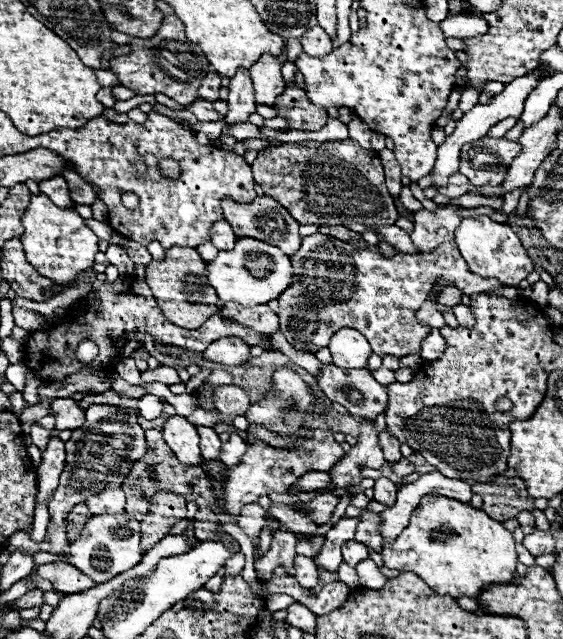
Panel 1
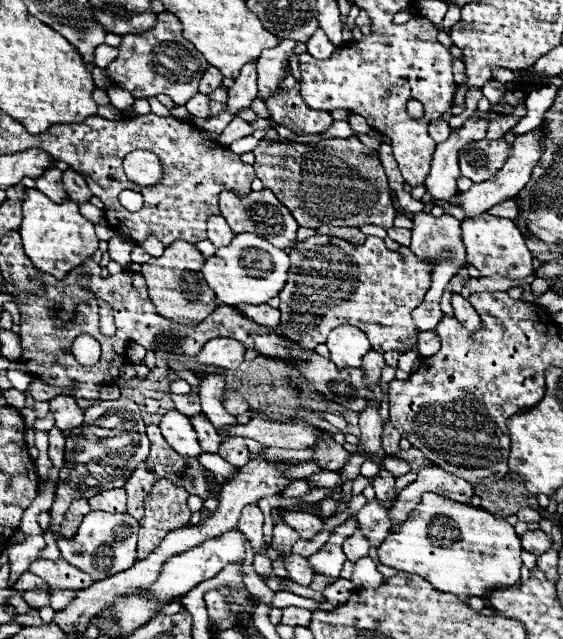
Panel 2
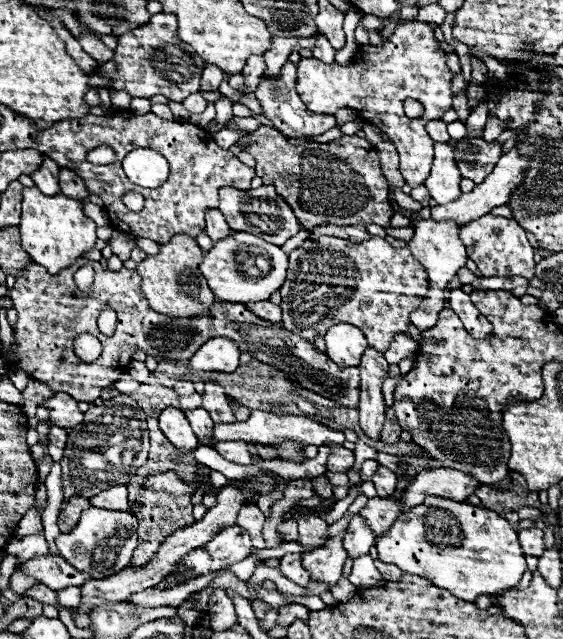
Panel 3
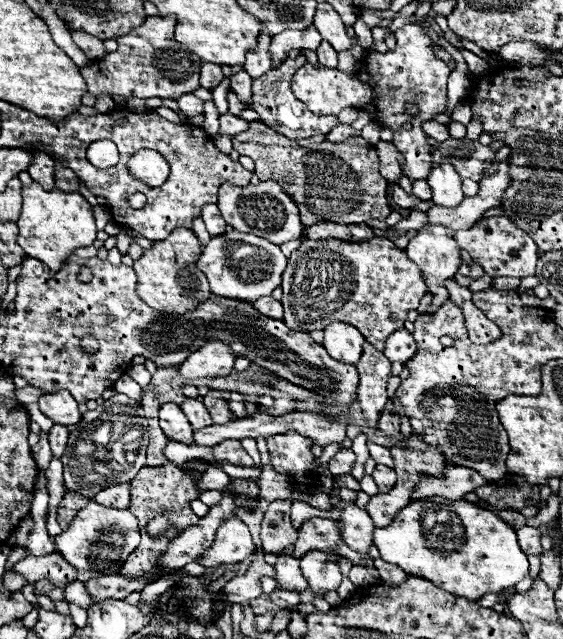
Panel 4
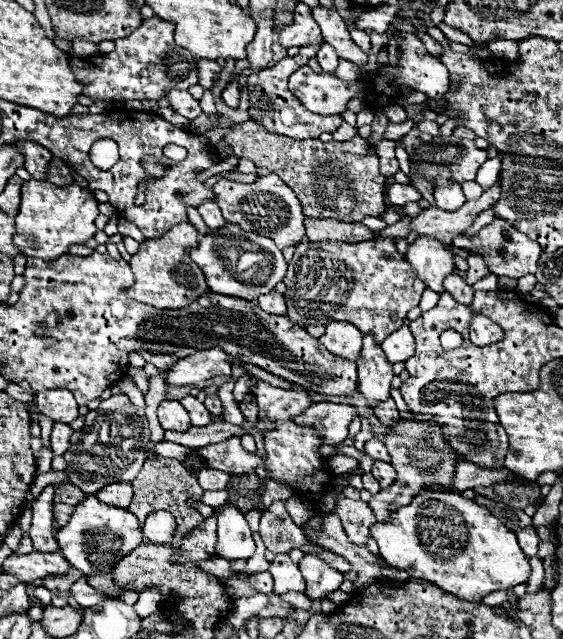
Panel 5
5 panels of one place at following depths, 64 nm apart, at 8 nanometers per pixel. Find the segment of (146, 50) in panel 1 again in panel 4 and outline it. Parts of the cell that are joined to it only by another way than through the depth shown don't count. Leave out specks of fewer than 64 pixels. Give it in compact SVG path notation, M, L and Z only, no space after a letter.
M148 16L146 22L138 28L134 28L132 32L118 36L118 50L108 54L104 60L94 60L88 68L80 68L80 74L86 80L88 92L92 92L94 96L100 94L108 94L108 96L124 96L124 98L170 98L176 100L182 94L190 94L196 88L200 88L200 66L202 60L190 52L188 48L184 48L180 42L174 40L174 26L176 26L176 16Z

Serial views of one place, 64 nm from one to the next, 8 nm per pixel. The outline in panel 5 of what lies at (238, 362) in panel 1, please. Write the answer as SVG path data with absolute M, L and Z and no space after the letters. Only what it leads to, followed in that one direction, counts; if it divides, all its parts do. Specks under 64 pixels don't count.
M218 346L194 352L168 370L168 386L192 386L214 376L230 376L230 360Z

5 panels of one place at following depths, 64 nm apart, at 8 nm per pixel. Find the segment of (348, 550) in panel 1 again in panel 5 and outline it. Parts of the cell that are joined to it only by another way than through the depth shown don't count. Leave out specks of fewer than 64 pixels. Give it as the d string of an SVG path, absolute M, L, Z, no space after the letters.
M340 498L336 502L336 514L342 520L348 540L352 544L366 546L368 538L370 538L370 526L376 524L376 518L374 518L372 510L368 510L368 504L360 502L360 500Z

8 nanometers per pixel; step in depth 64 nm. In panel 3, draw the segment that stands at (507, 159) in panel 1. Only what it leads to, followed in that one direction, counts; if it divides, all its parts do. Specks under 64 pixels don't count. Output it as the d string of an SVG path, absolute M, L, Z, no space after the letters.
M466 138L456 144L456 164L464 178L480 184L492 168L498 164L502 156L502 144L498 142L484 142L482 138Z

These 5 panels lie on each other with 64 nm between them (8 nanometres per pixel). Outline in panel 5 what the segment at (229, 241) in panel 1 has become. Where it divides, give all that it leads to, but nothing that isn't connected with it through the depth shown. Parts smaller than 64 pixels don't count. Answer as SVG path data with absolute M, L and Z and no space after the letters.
M214 200L200 204L200 206L198 206L198 212L200 212L200 216L204 218L204 222L206 222L206 226L208 226L210 230L222 228L222 226L226 224L226 220L222 218L222 212L220 212L220 208L218 208L218 204L216 204Z

